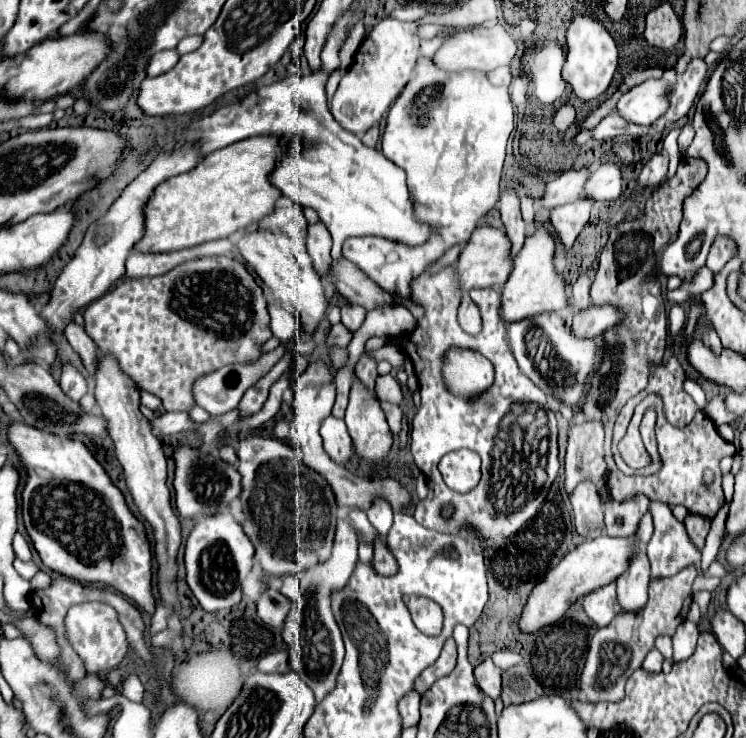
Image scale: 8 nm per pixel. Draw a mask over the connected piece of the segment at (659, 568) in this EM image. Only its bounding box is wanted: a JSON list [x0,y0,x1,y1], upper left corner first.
[646,502,728,580]

